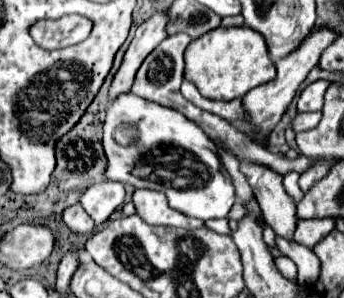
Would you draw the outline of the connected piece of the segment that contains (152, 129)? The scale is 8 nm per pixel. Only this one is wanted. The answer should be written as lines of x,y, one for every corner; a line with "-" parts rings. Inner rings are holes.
133,93
119,95
107,109
107,117
103,121
103,151
107,159
105,177
111,181
129,183
133,187
145,187
165,193
169,207
181,211
183,215
197,219
219,219
227,217
231,205
235,203
235,189
229,173
221,167
215,143
207,137
207,133
185,115
175,109
167,109
153,101
141,99
-
121,123
131,123
139,129
139,141
129,147
121,147
113,139
113,131
-
143,161
157,163
167,171
163,181
149,181
133,175
133,167

